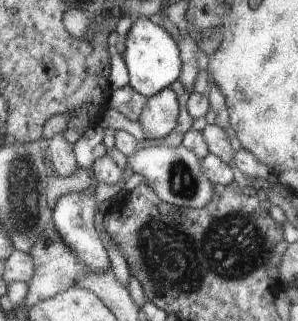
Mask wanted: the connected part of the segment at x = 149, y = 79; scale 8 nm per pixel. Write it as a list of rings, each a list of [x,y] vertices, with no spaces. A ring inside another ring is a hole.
[[[142,16],[131,25],[126,35],[123,60],[128,69],[130,87],[147,98],[170,87],[173,81],[180,79],[184,69],[180,45],[166,30]]]

